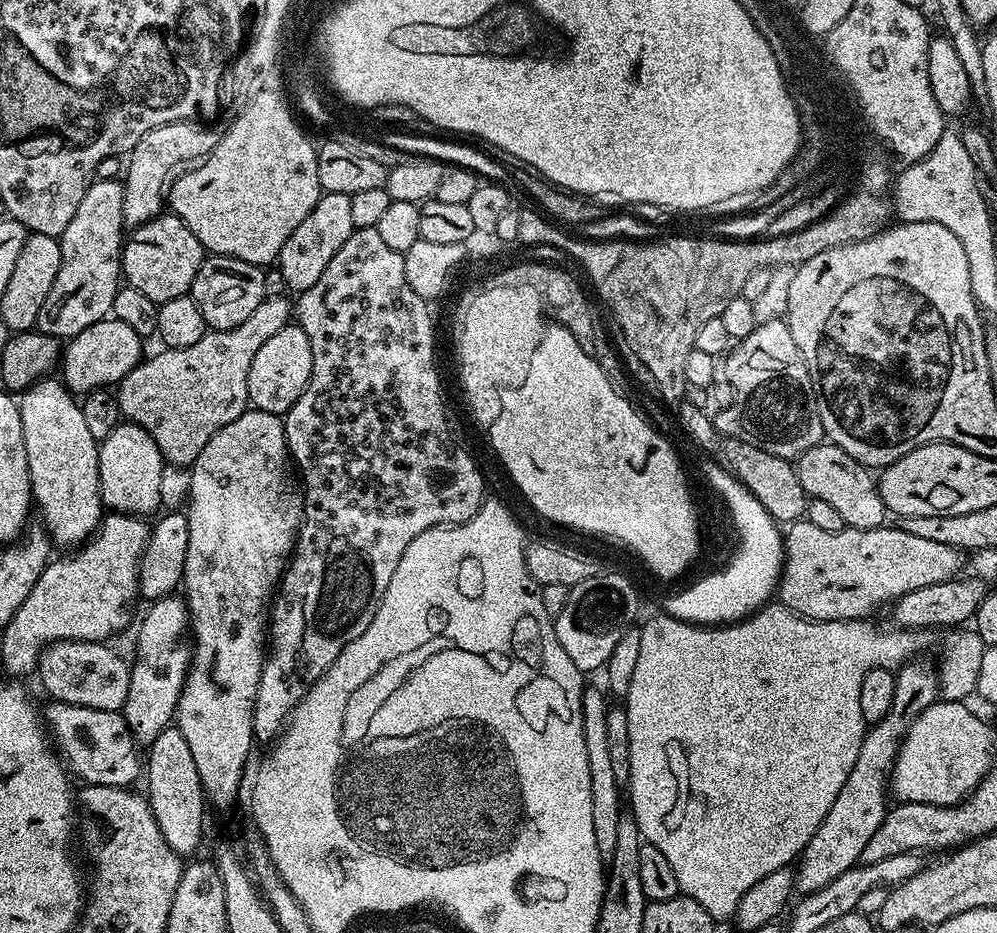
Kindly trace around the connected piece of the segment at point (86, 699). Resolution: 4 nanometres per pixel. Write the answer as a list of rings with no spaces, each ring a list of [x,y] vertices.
[[[60,640],[45,647],[37,665],[37,675],[43,688],[52,696],[53,701],[74,706],[86,706],[90,710],[110,710],[120,712],[126,702],[126,694],[130,694],[129,661],[123,660],[107,643],[94,640]]]

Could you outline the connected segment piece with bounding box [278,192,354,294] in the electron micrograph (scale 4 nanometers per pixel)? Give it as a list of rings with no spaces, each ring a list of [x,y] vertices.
[[[324,192],[320,201],[302,218],[298,230],[286,238],[286,246],[282,246],[278,257],[278,270],[284,279],[285,289],[299,294],[310,290],[318,278],[322,278],[322,273],[326,271],[326,266],[330,266],[330,258],[342,250],[342,242],[350,238],[354,231],[354,217],[350,214],[350,202],[352,197],[346,194],[334,194]]]

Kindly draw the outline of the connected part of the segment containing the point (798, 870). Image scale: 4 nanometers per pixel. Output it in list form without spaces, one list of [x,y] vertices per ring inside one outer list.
[[[911,660],[901,665],[896,672],[894,701],[889,713],[865,731],[850,777],[846,778],[845,785],[838,792],[834,806],[830,806],[830,814],[822,818],[822,826],[814,830],[814,838],[810,838],[810,842],[800,853],[794,868],[794,888],[797,893],[822,890],[822,886],[830,886],[834,878],[846,874],[846,870],[857,867],[866,842],[870,842],[874,830],[882,826],[884,815],[890,807],[889,801],[886,802],[890,771],[896,760],[900,741],[904,739],[914,718],[924,712],[926,706],[935,703],[940,694],[937,673],[918,661]]]

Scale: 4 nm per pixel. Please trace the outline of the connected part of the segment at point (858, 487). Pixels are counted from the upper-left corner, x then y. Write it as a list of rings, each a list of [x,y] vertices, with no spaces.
[[[831,442],[815,444],[798,457],[794,467],[798,474],[798,482],[802,482],[805,494],[813,500],[827,502],[834,510],[838,510],[838,515],[844,519],[847,527],[879,528],[885,523],[886,509],[880,497],[877,477],[857,460],[850,458],[850,454],[846,454],[846,450],[842,450],[837,444]]]

